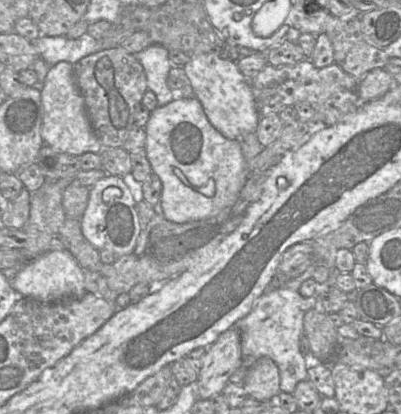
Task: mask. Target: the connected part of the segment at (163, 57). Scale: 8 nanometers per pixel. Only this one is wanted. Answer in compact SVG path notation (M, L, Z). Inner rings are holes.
M153 44L134 56L142 65L147 81L147 87L157 98L157 106L172 102L173 95L167 85L167 78L172 67L178 66L169 59L169 51L163 46Z

